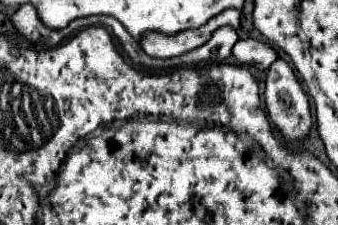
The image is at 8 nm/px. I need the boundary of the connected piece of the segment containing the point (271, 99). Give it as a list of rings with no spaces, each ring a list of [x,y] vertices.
[[[276,59],[272,63],[272,67],[268,69],[268,77],[266,77],[266,89],[264,89],[264,97],[266,97],[266,111],[270,121],[282,131],[282,135],[286,139],[298,141],[302,137],[308,135],[310,127],[312,127],[312,115],[310,115],[310,103],[308,103],[308,95],[304,93],[302,85],[298,83],[294,71],[290,69],[290,65],[284,59]]]

